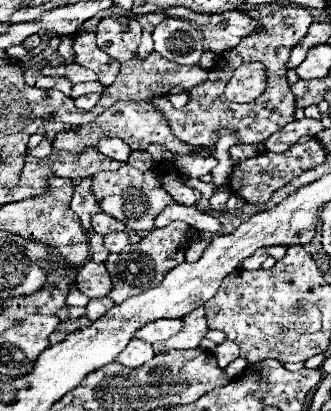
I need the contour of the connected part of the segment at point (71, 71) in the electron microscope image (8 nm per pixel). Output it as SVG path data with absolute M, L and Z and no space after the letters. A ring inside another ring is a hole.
M47 64L47 68L39 68L39 72L47 74L47 76L65 76L65 78L69 78L73 84L77 84L77 82L91 82L91 80L97 78L91 70L81 68L79 64L69 64L69 66L65 66L65 68L57 68L57 66Z

